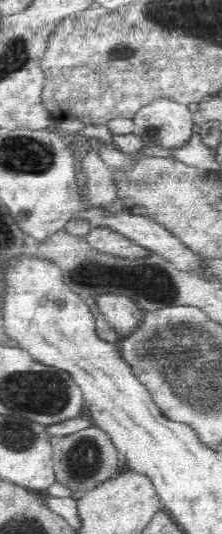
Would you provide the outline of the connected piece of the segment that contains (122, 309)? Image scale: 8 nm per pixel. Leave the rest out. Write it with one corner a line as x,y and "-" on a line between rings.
117,294
93,295
102,316
120,337
129,337
139,328
148,312
139,308
133,300

